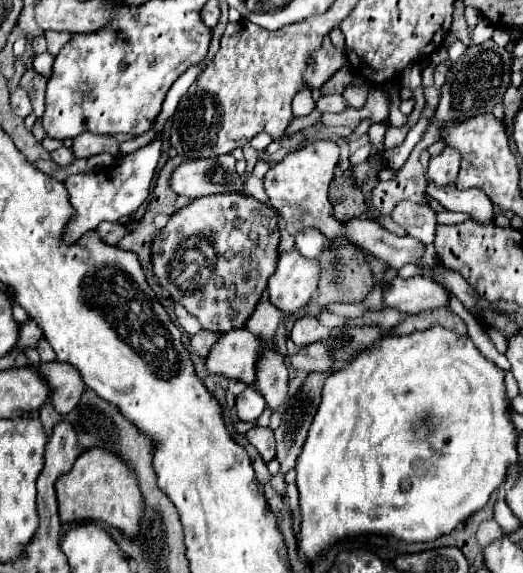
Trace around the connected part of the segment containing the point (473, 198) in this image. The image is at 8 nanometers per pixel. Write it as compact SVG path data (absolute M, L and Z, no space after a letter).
M427 183L427 195L437 199L447 211L461 211L471 215L479 223L493 221L493 203L483 191L477 189L457 189L455 185L437 187L435 183Z

